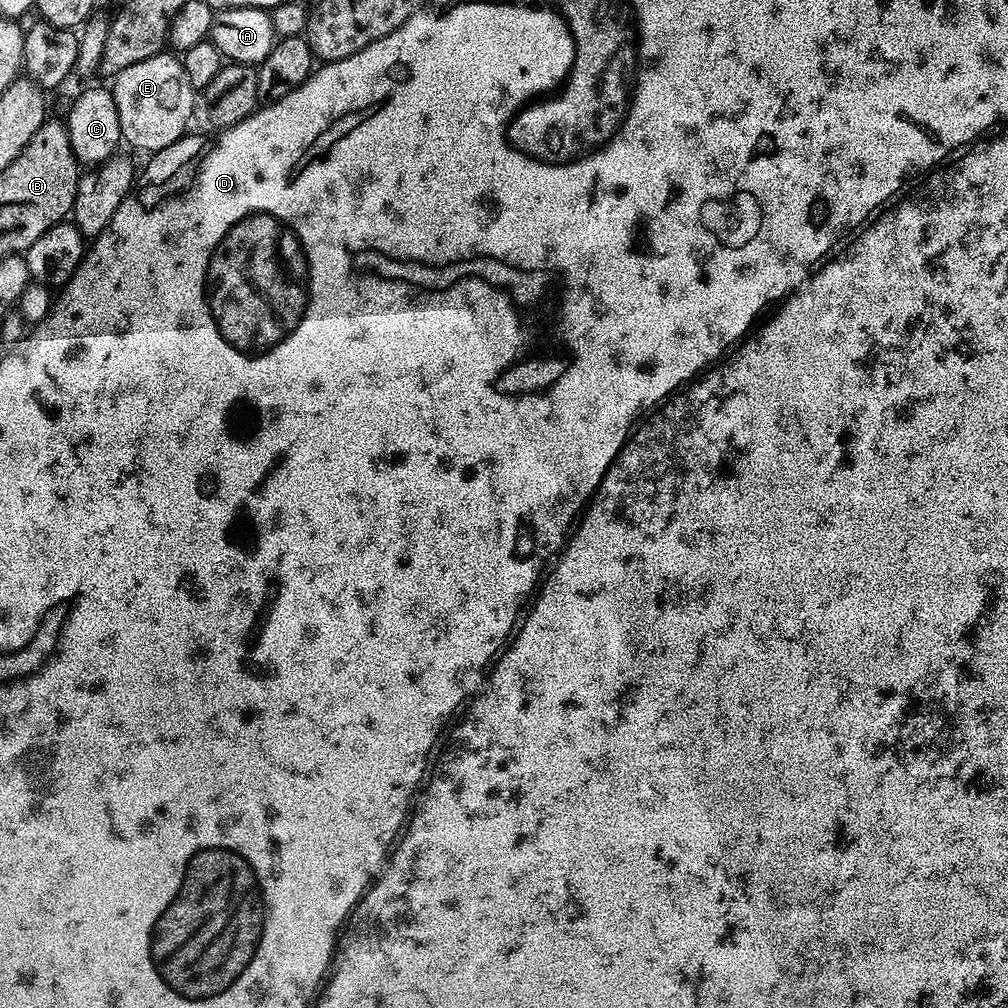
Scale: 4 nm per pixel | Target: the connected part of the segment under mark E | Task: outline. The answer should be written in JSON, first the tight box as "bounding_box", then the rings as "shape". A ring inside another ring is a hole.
{"bounding_box":[113,54,198,154],"shape":[[[161,54],[126,70],[113,87],[120,107],[123,141],[132,147],[155,154],[170,149],[185,139],[196,112],[198,90],[193,86],[183,61]]]}

